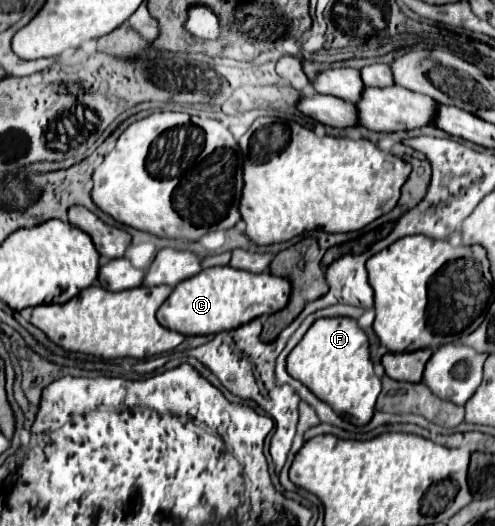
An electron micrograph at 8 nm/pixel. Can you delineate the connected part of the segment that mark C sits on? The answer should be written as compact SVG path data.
M214 266L180 282L158 308L156 318L164 328L176 330L184 336L206 336L234 330L260 316L270 316L288 304L288 296L288 280L272 276L270 272L250 274L230 266Z

